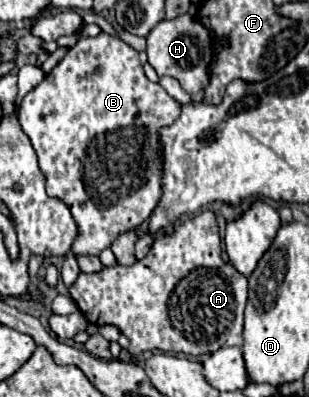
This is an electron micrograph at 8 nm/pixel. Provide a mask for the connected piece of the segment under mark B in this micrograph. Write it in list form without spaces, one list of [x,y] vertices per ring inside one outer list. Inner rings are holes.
[[[99,32],[97,36],[81,38],[73,48],[67,50],[65,58],[43,78],[43,82],[39,86],[35,86],[31,92],[27,92],[27,96],[21,100],[21,104],[19,104],[19,124],[21,124],[23,132],[29,136],[31,144],[33,144],[37,156],[39,156],[39,168],[47,176],[47,194],[55,196],[55,198],[61,198],[71,208],[71,214],[73,214],[73,218],[79,226],[79,236],[77,236],[77,240],[73,242],[73,248],[71,248],[75,256],[99,256],[101,250],[111,248],[111,244],[117,240],[119,234],[137,228],[141,222],[145,222],[151,216],[153,208],[157,206],[157,202],[161,198],[161,174],[163,174],[161,172],[161,144],[159,144],[157,130],[161,126],[173,124],[177,120],[179,112],[181,112],[179,104],[159,84],[147,80],[147,76],[143,72],[143,66],[139,62],[139,52],[133,50],[131,46],[127,46],[121,38],[115,38],[107,32]]]

